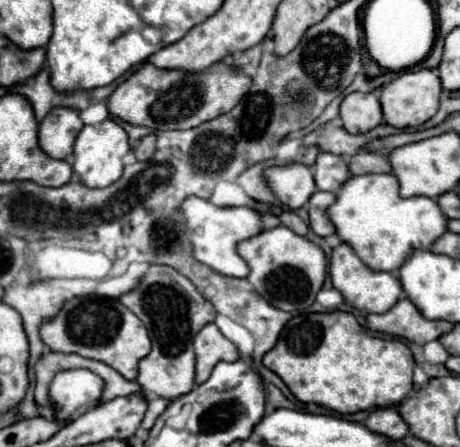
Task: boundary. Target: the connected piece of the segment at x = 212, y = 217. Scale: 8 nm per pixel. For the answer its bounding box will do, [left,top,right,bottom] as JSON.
[179,195,263,277]

